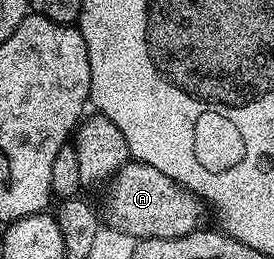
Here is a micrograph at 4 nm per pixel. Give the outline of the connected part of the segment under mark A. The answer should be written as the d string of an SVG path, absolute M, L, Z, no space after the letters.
M136 162L124 164L107 187L113 191L113 197L105 204L108 227L116 229L122 237L133 236L134 241L183 238L202 227L201 219L207 213L206 205L194 192L167 178L163 170L155 170L155 166Z

